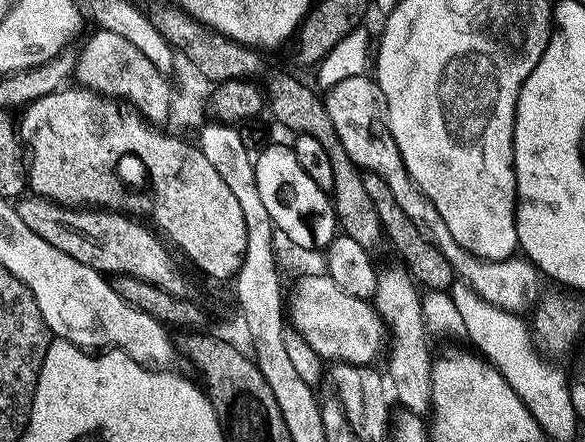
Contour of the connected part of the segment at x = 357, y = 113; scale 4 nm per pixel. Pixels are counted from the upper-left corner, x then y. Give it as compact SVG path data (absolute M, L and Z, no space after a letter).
M368 74L351 77L350 80L329 89L323 102L327 113L331 115L332 124L335 125L335 133L339 133L339 141L347 151L347 157L362 172L383 177L383 181L391 185L391 194L399 203L399 209L403 209L407 217L416 220L419 215L417 207L428 208L430 202L427 196L413 184L411 173L407 173L407 167L399 153L399 145L395 145L393 134L389 131L387 97L376 78Z

